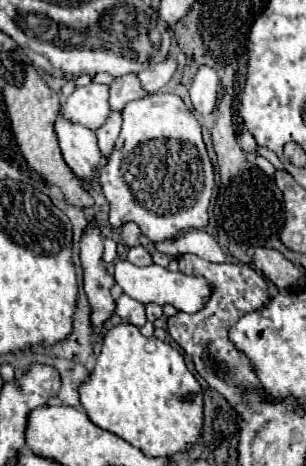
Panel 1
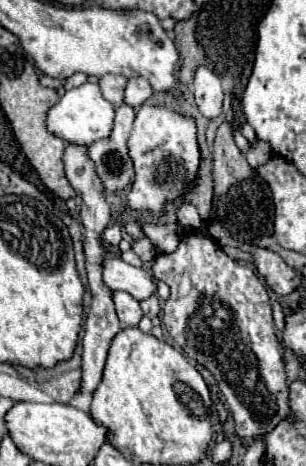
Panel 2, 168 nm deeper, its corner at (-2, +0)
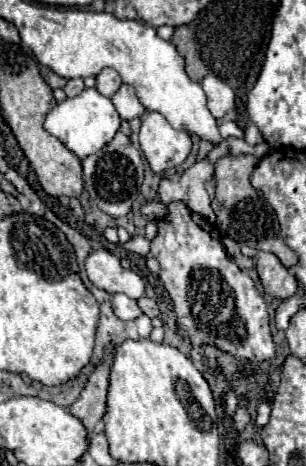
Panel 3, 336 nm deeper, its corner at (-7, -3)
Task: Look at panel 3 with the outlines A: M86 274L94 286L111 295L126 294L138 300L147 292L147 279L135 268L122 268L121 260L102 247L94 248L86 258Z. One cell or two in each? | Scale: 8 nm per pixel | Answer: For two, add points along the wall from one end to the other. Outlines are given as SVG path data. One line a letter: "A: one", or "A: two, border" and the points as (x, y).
A: one

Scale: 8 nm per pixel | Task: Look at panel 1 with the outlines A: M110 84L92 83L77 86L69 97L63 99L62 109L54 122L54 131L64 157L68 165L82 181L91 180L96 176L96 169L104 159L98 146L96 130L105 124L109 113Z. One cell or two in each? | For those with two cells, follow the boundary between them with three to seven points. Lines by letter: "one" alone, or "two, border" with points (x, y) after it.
A: two, border (60, 111), (66, 119), (95, 130)

